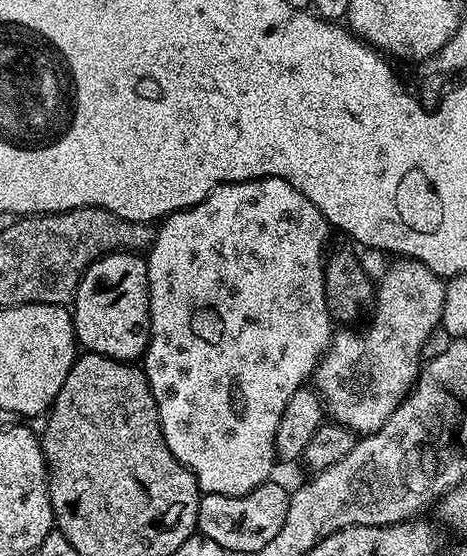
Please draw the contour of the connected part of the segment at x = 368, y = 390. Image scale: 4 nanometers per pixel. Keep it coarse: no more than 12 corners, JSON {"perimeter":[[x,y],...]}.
{"perimeter":[[396,259],[368,326],[333,332],[314,374],[327,416],[378,432],[420,376],[445,282]]}

